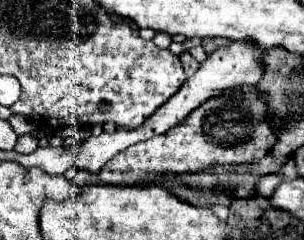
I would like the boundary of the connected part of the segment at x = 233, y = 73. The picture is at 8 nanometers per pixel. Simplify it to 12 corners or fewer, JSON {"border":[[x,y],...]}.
{"border":[[216,49],[138,129],[118,129],[122,149],[184,121],[218,93],[256,85],[258,49]]}

